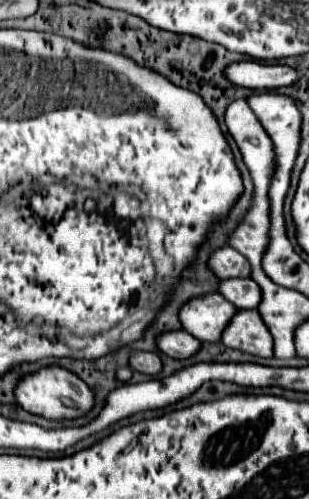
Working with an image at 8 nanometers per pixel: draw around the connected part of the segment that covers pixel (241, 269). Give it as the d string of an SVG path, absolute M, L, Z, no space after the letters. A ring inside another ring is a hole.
M224 247L212 253L210 269L220 279L234 279L234 277L250 277L250 263L244 255L240 255L232 247Z

